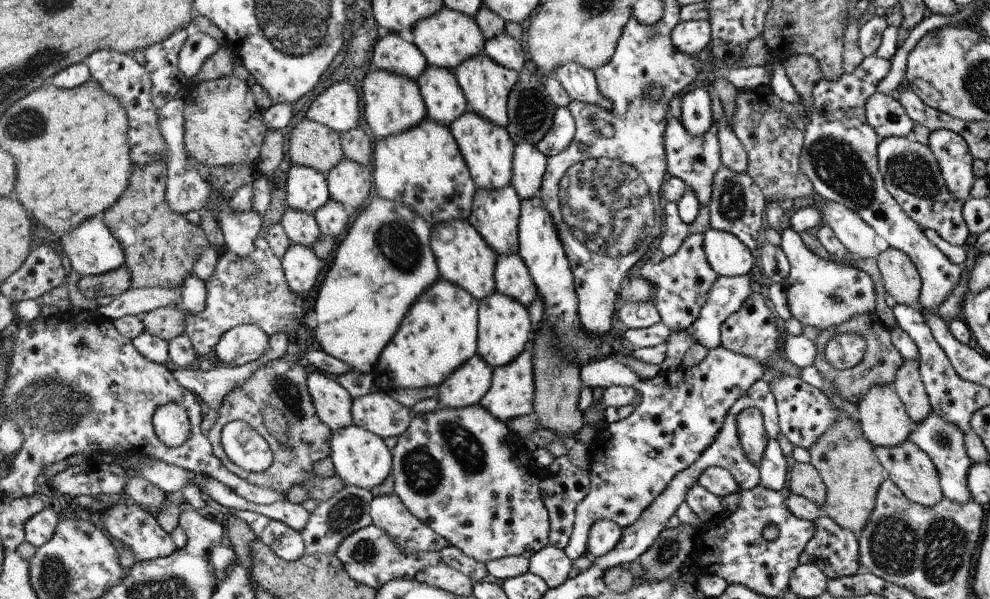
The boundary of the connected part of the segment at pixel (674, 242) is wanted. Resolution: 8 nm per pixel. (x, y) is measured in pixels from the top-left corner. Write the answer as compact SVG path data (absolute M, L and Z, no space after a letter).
M672 201L664 203L665 230L657 241L655 248L662 251L665 257L675 254L689 235L688 225L679 217L678 204Z

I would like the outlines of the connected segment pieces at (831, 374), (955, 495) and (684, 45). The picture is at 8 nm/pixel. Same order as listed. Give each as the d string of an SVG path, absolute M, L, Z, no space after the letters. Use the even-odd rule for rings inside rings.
M865 314L856 315L842 324L822 329L813 343L818 350L815 363L813 364L822 374L823 379L833 385L841 398L848 402L857 404L863 398L866 392L876 385L892 385L895 376L898 374L900 365L904 358L902 353L895 347L891 339L890 329L876 315ZM840 333L862 333L864 335L867 347L864 358L855 367L839 371L835 369L826 359L823 353L826 350L826 344L832 336Z
M933 408L926 419L914 425L914 430L909 438L915 441L924 452L927 452L934 461L935 467L939 471L939 483L942 485L943 496L958 501L960 504L971 499L967 485L967 474L974 463L965 449L964 437L960 427L944 420L943 416Z
M680 21L671 32L676 50L696 57L711 42L711 24L708 21Z

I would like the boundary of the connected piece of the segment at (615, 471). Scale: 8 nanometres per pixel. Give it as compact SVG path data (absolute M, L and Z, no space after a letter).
M724 345L710 349L706 358L690 368L680 366L675 371L661 371L654 378L641 379L631 368L623 365L612 357L594 363L588 363L580 370L581 381L586 387L599 385L622 385L632 387L637 392L644 392L644 404L638 403L633 413L627 418L615 423L606 424L597 433L591 444L592 453L589 463L589 477L591 480L588 494L575 508L575 523L569 543L564 552L572 560L585 556L587 552L588 534L592 523L598 519L613 520L620 528L630 527L646 508L654 502L656 496L670 486L670 482L685 468L702 458L702 454L715 442L719 432L726 422L728 411L736 400L750 390L754 378L763 378L764 368L758 359L746 356Z

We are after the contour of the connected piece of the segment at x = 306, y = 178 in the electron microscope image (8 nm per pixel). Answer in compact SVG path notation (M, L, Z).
M293 163L283 178L288 207L314 214L331 198L330 185L322 171Z

